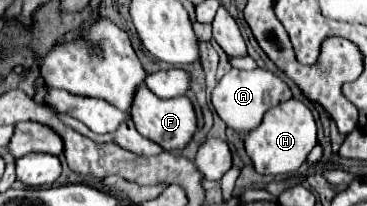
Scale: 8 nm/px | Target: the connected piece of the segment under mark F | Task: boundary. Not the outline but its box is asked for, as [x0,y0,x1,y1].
[129,85,197,151]

